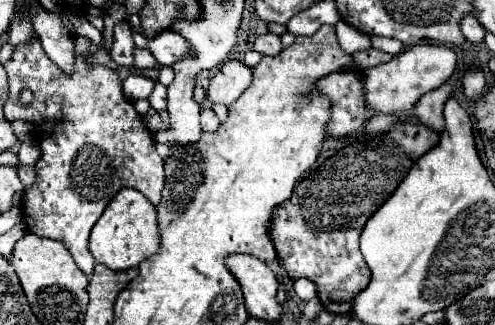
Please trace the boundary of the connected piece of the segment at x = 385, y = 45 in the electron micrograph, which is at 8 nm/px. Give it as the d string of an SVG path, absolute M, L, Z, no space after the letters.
M379 36L371 38L371 46L379 48L379 50L385 50L389 54L397 54L399 50L403 50L403 44L399 44L397 40L393 40L393 38L379 38Z

